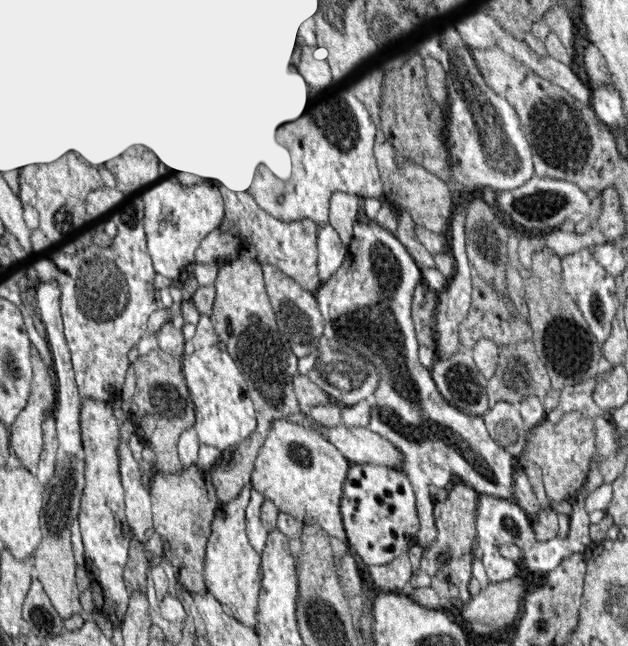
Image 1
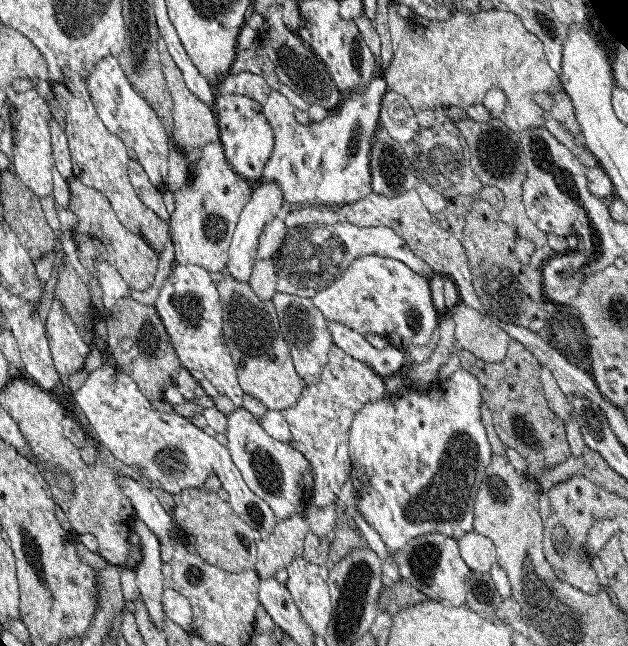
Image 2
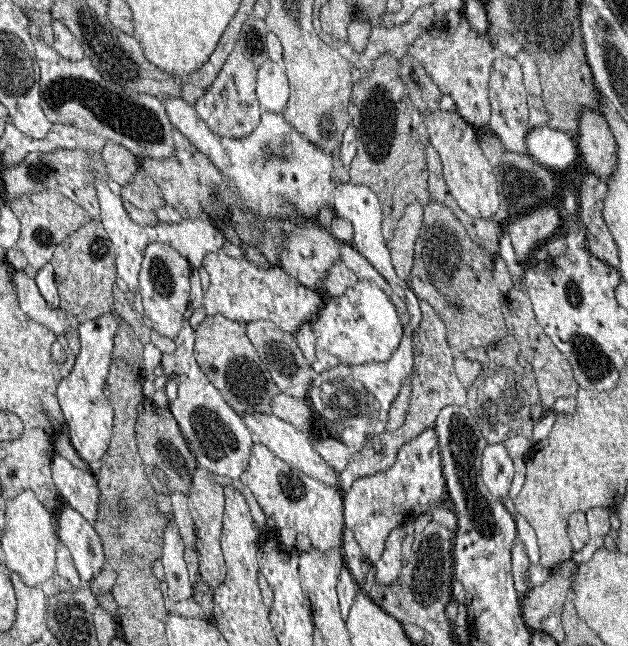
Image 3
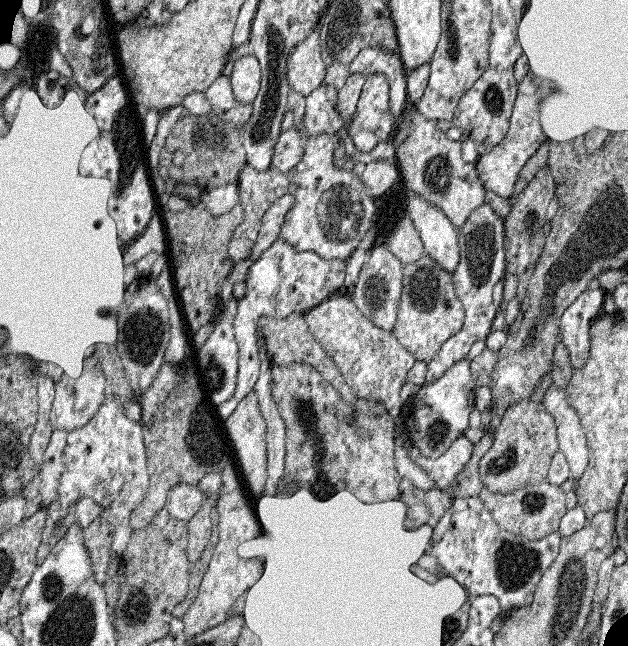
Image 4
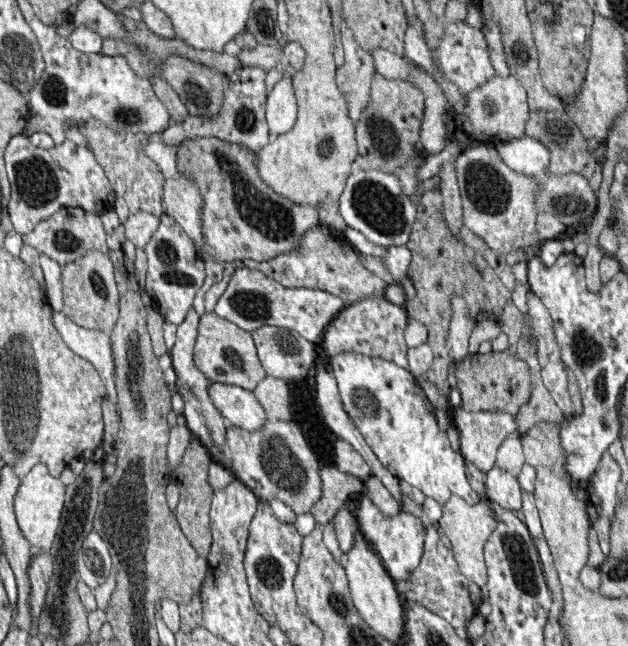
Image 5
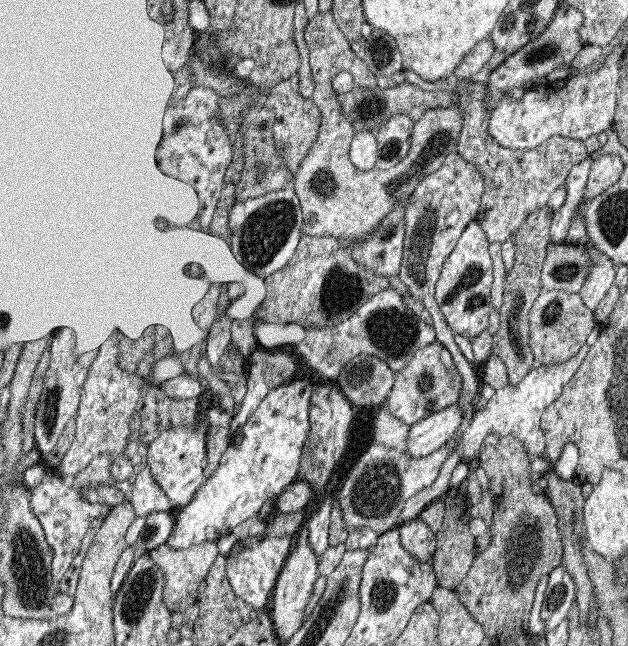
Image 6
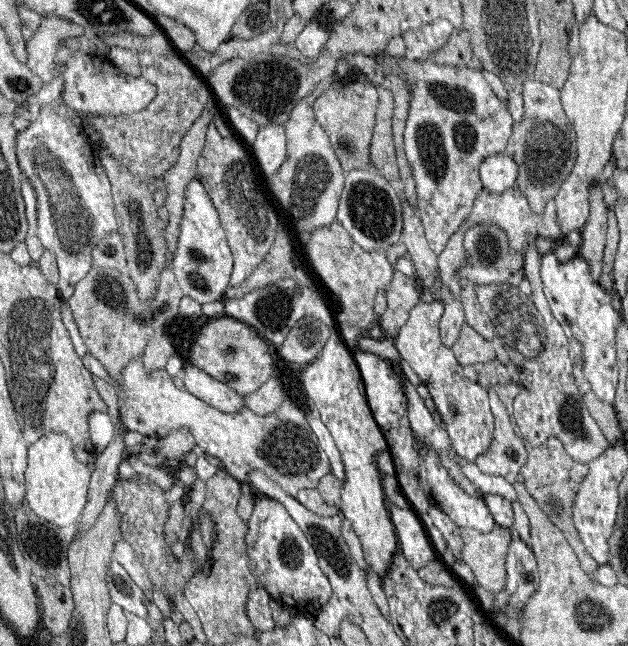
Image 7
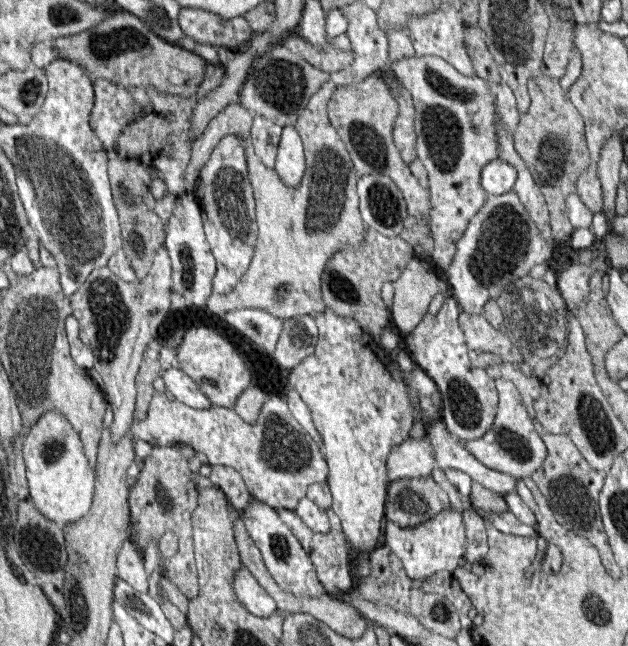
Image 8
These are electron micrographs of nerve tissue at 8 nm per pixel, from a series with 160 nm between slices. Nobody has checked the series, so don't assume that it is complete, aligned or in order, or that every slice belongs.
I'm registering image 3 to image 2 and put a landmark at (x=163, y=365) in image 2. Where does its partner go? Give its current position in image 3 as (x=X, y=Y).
(x=149, y=414)

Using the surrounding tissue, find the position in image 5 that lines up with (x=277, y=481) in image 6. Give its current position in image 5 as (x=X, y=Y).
(x=385, y=449)

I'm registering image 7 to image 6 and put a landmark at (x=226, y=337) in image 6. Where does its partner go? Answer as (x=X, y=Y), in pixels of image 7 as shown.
(x=418, y=309)

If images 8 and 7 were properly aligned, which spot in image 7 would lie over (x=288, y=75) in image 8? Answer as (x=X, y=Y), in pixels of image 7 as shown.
(x=279, y=81)

